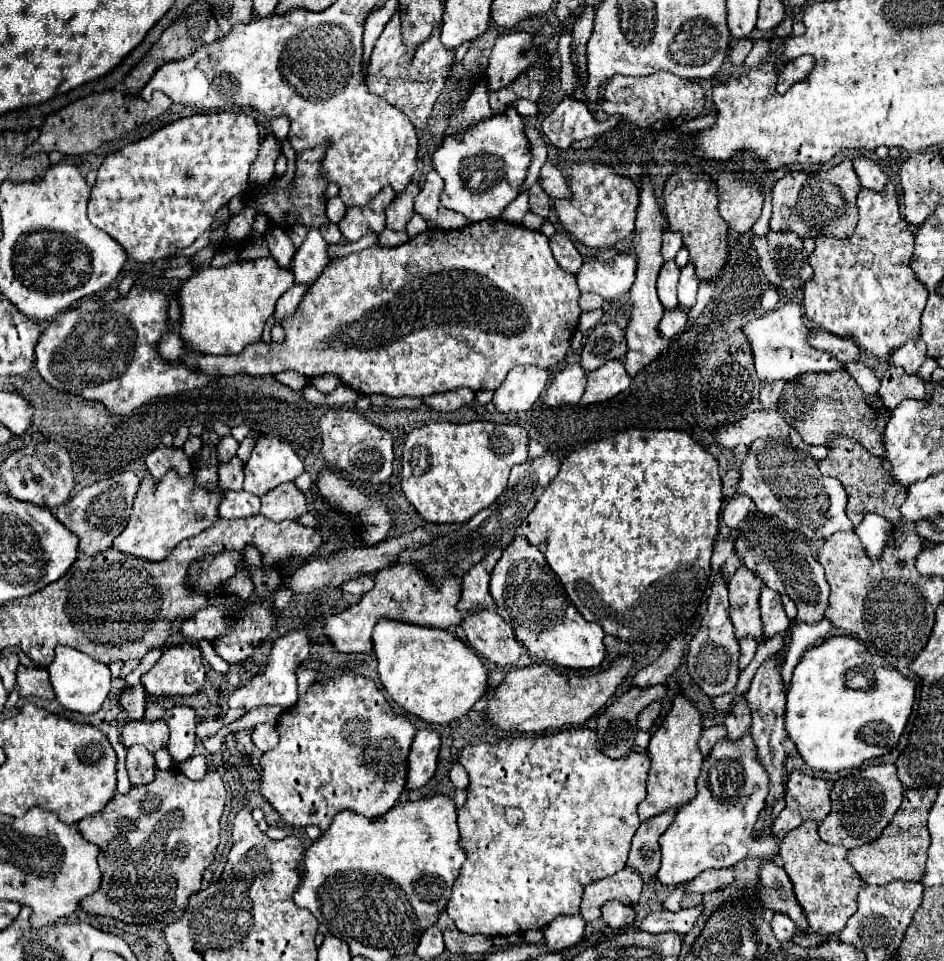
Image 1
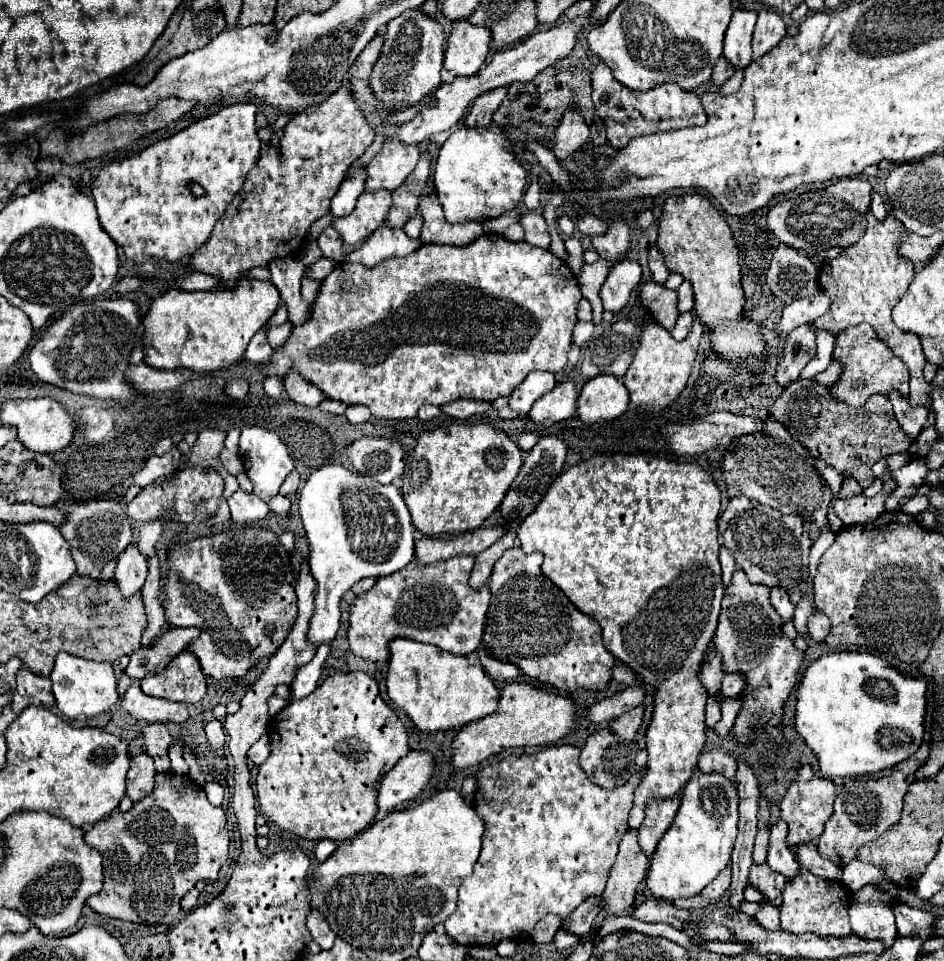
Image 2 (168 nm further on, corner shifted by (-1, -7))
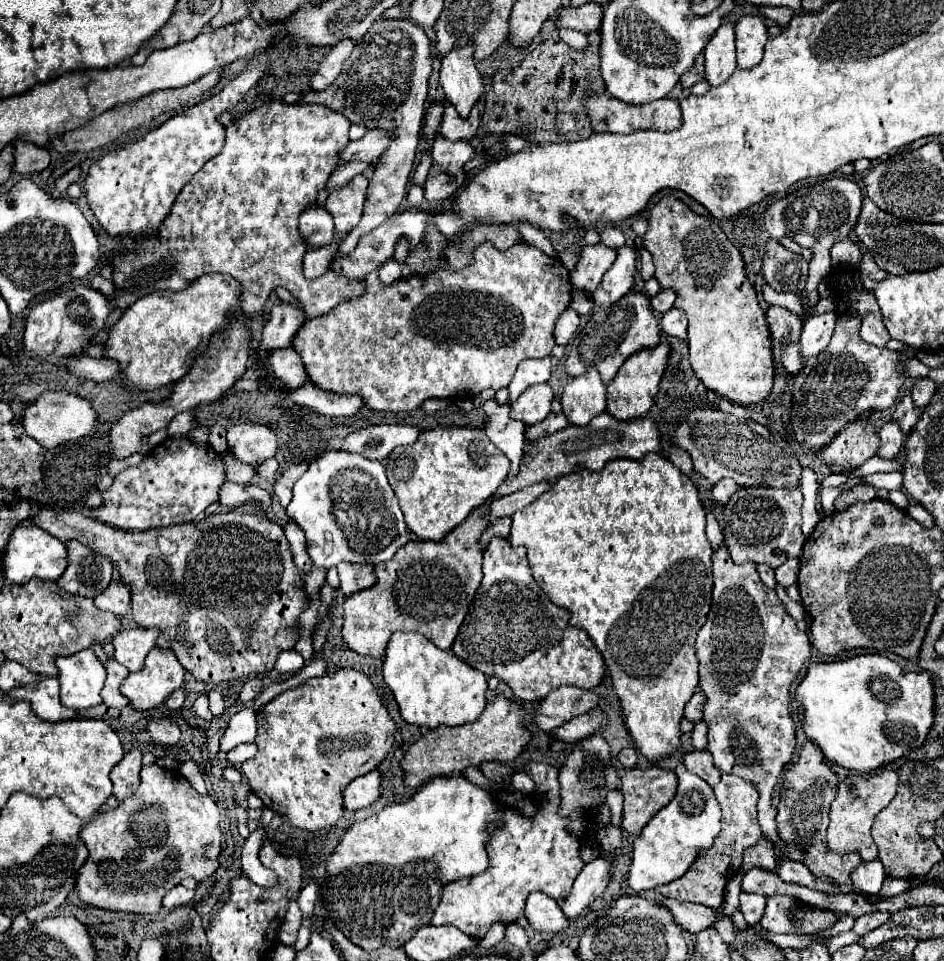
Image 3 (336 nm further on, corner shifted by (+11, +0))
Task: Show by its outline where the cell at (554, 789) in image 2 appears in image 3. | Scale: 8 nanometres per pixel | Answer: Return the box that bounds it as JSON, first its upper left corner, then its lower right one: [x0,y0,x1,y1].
[432,763,598,939]

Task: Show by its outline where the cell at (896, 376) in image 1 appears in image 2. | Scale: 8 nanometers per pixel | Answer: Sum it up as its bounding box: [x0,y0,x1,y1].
[888,392,928,440]

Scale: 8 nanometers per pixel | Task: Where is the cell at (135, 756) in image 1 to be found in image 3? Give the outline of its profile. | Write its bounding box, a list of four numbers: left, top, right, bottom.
[110,749,142,801]

